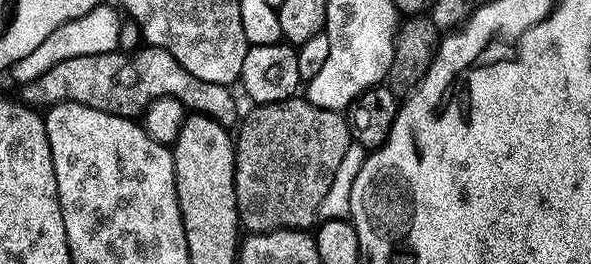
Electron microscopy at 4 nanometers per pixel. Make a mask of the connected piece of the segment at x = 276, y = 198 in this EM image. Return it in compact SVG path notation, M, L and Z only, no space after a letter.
M293 96L281 102L261 102L251 108L253 110L245 118L243 115L242 121L239 123L240 135L237 133L234 138L236 148L236 207L240 213L240 226L253 234L265 234L268 230L308 230L315 227L320 218L319 205L322 204L322 200L330 191L331 184L334 183L335 172L338 171L338 166L342 162L343 156L346 155L346 150L353 144L347 117L338 110L318 108L304 96Z

